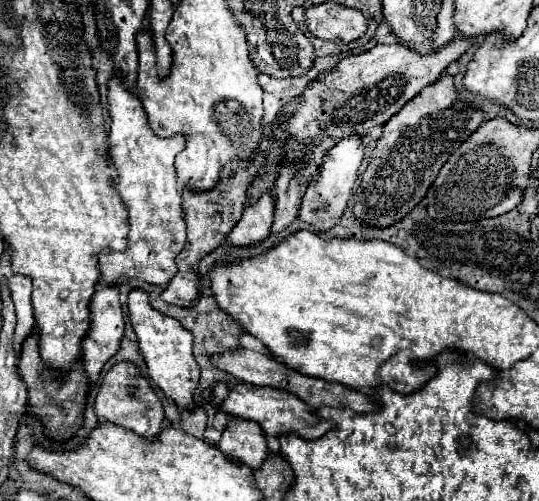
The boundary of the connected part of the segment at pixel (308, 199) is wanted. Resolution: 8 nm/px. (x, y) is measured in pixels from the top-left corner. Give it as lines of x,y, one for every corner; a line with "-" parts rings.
352,135
348,139
342,139
336,147
332,147
324,155
324,161
320,165
318,175
308,185
308,189
306,189
306,193
302,197
302,205
300,205
298,217
304,223
312,225
318,233
332,229
340,221
342,211
346,209
346,203
352,197
354,181
358,179
358,167
362,163
362,159
364,159
364,145
362,145
362,139
358,135

